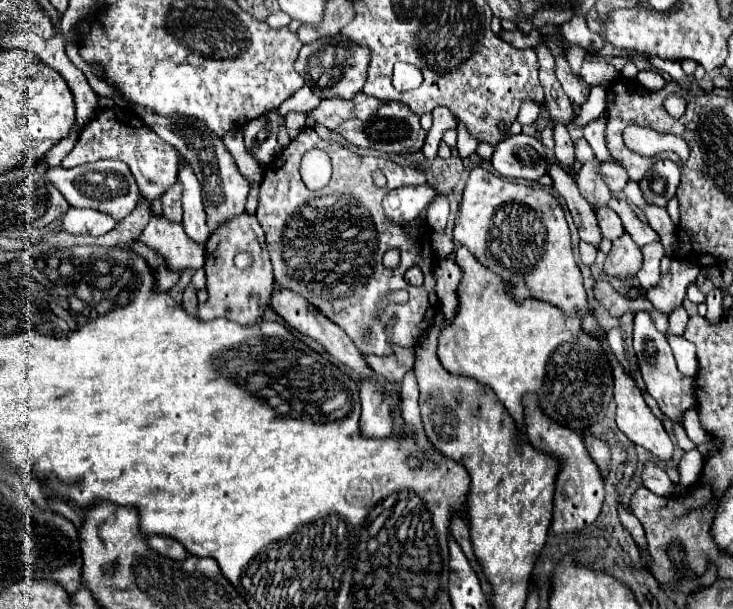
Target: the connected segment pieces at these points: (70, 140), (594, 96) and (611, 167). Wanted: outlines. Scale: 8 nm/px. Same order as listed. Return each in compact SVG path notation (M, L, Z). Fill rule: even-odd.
M75 123L67 137L55 144L46 154L45 160L49 167L61 165L62 160L69 154L78 138L78 127Z
M592 86L586 104L581 107L580 116L573 120L577 126L585 126L604 112L607 104L606 90L600 86Z
M604 162L600 166L600 172L602 172L602 176L604 176L604 180L612 192L622 192L626 182L630 180L628 172L618 162Z

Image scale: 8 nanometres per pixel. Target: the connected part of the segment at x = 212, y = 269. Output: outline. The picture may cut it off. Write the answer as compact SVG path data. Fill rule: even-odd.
M240 214L240 218L232 218L232 222L226 222L220 226L220 230L214 230L206 242L206 278L208 278L208 302L198 306L198 318L200 320L214 320L214 318L228 318L236 320L238 324L254 324L264 316L264 310L270 304L270 294L274 290L274 278L272 278L272 264L266 250L266 240L262 226L258 224L258 218L254 214ZM236 252L248 252L252 256L252 266L238 270L232 262Z

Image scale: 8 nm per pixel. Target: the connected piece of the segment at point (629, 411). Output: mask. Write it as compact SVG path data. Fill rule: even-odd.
M586 316L586 318L584 318L584 328L586 328L588 332L596 332L596 334L598 334L598 338L600 338L604 350L608 352L608 358L610 358L610 362L612 362L612 368L614 368L614 400L616 400L616 404L618 404L618 408L616 408L616 426L618 426L634 444L638 444L638 446L650 450L658 460L670 462L670 460L672 460L672 452L674 452L674 444L672 444L670 436L666 434L662 422L660 422L660 420L652 414L652 410L646 406L646 402L644 402L644 398L642 398L640 390L636 388L636 384L634 384L634 380L632 380L632 376L624 374L622 366L616 362L612 350L608 348L608 342L606 342L606 338L604 338L604 332L602 332L600 324L596 322L594 316L592 316L592 318Z

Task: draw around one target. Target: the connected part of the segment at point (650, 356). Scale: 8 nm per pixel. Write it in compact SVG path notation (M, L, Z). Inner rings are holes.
M636 312L636 318L634 318L634 350L636 350L636 358L640 362L640 372L642 372L642 378L646 382L650 396L658 402L658 406L666 414L666 418L670 418L674 424L682 424L684 412L696 404L694 378L684 376L678 370L666 336L654 328L654 322L646 312Z

